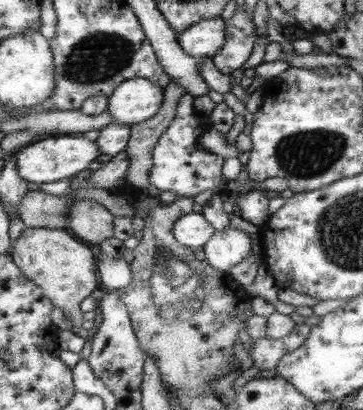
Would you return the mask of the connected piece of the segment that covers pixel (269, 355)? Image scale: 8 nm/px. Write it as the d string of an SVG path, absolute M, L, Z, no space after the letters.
M298 319L294 331L281 340L264 338L253 341L254 349L248 351L254 362L253 366L260 368L265 374L272 373L278 361L285 354L294 352L304 344L304 341L308 338L308 333L310 333L310 328L308 324L304 324Z

